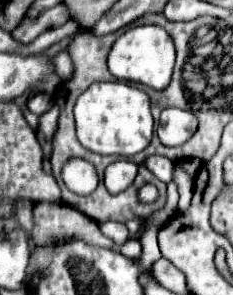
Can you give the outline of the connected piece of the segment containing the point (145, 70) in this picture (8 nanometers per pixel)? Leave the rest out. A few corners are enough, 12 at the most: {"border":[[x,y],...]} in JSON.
{"border":[[141,25],[115,41],[109,71],[157,91],[169,85],[173,41]]}

